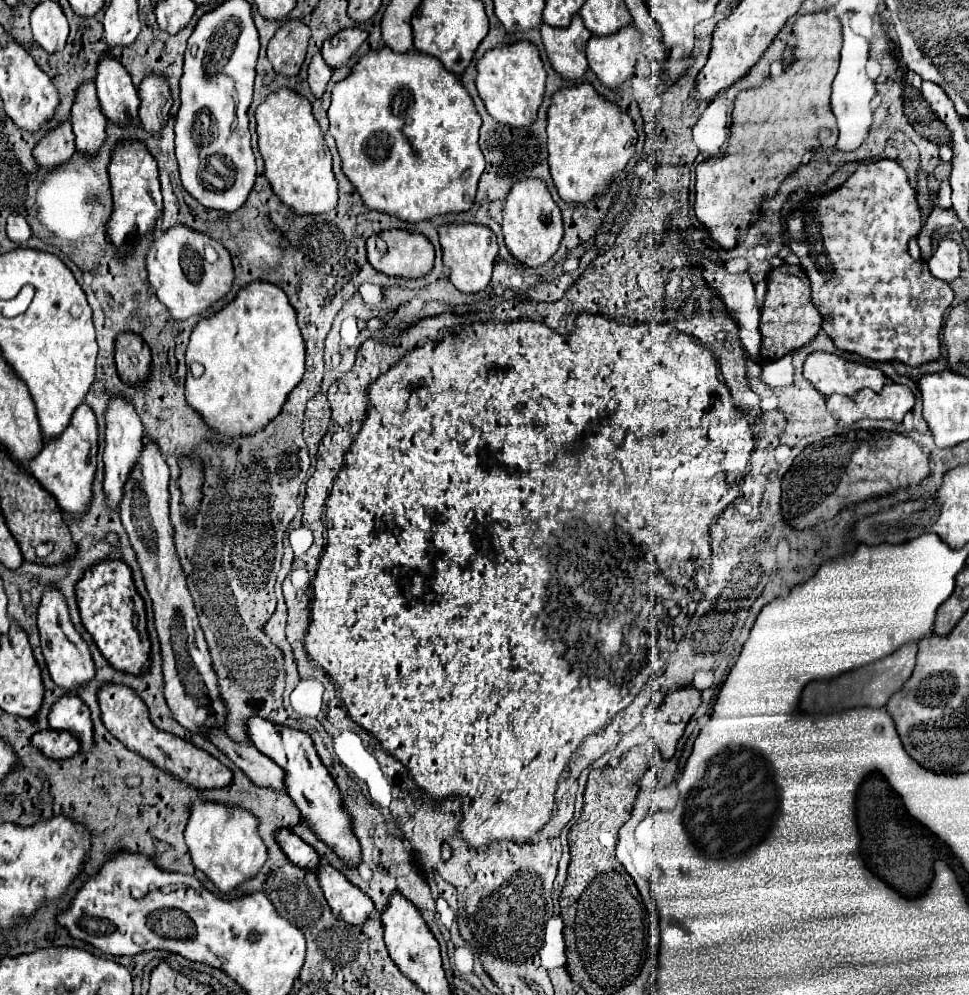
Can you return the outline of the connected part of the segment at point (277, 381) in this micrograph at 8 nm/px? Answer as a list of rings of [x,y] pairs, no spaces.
[[[255,280],[241,288],[227,306],[223,306],[213,316],[201,320],[193,328],[185,358],[187,366],[191,366],[193,362],[199,362],[203,366],[203,374],[199,378],[195,378],[191,370],[187,370],[185,396],[189,404],[203,414],[209,426],[213,426],[221,434],[227,434],[229,438],[253,434],[281,412],[287,394],[303,378],[305,342],[297,326],[297,312],[293,310],[289,298],[279,286],[269,284],[265,280]]]

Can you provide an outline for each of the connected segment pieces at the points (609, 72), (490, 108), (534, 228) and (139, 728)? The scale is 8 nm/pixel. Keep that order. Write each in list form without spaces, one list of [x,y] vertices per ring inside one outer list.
[[[633,24],[625,26],[625,30],[617,30],[617,34],[609,34],[609,38],[597,38],[593,34],[587,44],[587,60],[589,68],[605,86],[617,88],[625,78],[631,78],[637,62],[637,30],[633,28]]]
[[[521,40],[515,44],[497,46],[487,50],[477,60],[477,78],[475,78],[477,94],[483,100],[487,112],[509,126],[527,126],[537,120],[537,110],[543,102],[545,92],[545,68],[539,58],[539,50],[529,40]]]
[[[527,178],[511,186],[503,208],[503,236],[509,252],[519,262],[531,268],[545,264],[557,252],[563,238],[563,220],[561,220],[561,210],[553,202],[545,180]]]
[[[103,684],[97,692],[99,698],[99,706],[101,706],[101,720],[105,724],[105,728],[117,736],[121,742],[125,742],[125,746],[137,754],[143,754],[145,758],[153,760],[159,768],[171,772],[173,776],[185,780],[191,786],[197,788],[223,788],[233,780],[233,772],[223,766],[217,758],[213,758],[211,754],[207,754],[205,750],[189,744],[183,738],[177,738],[169,732],[157,730],[151,720],[149,720],[149,712],[145,702],[141,702],[141,698],[137,698],[137,692],[129,686],[123,684]]]

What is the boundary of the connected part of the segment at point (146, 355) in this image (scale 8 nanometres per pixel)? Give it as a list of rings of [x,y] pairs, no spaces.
[[[121,332],[115,338],[115,364],[123,382],[133,384],[151,372],[151,352],[139,334]]]

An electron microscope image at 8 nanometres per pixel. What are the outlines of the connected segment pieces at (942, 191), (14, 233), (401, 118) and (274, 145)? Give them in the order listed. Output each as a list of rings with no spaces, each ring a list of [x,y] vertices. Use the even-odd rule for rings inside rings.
[[[947,180],[941,182],[941,188],[939,188],[939,194],[937,194],[937,200],[939,200],[937,206],[945,208],[945,210],[951,208],[951,204],[949,204],[949,202],[951,202],[951,186],[949,186]]]
[[[11,214],[11,216],[7,218],[7,236],[9,236],[13,242],[17,242],[17,244],[27,242],[27,240],[31,238],[31,228],[29,228],[27,220],[25,220],[23,216]]]
[[[383,46],[363,54],[351,74],[331,88],[329,132],[337,142],[343,172],[353,182],[363,202],[407,222],[431,220],[439,214],[463,212],[473,204],[479,176],[485,170],[485,158],[477,144],[481,116],[473,100],[463,90],[459,78],[445,70],[443,64],[419,50],[405,54]]]
[[[279,88],[257,106],[259,152],[265,160],[265,176],[273,192],[297,214],[323,214],[337,206],[337,180],[331,170],[331,152],[325,146],[319,122],[311,112],[311,102],[295,90]]]

